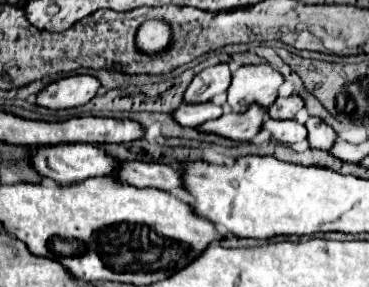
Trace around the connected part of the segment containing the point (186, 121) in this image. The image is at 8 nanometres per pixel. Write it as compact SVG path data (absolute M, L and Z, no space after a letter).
M181 103L175 111L173 111L173 119L175 123L179 123L181 127L197 127L209 119L217 119L221 117L223 109L215 103L199 103L199 105L185 105Z

